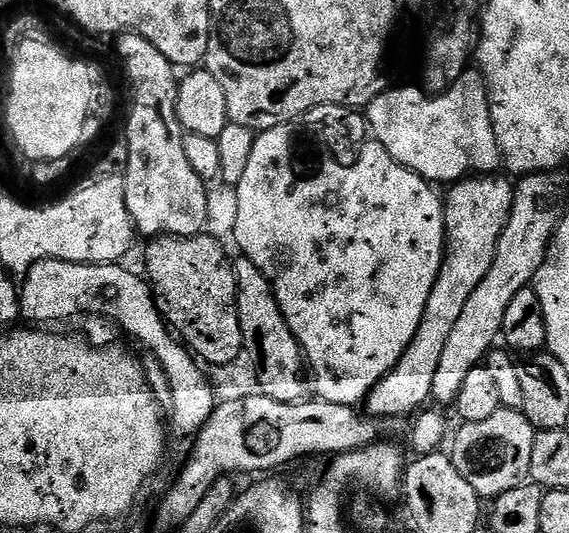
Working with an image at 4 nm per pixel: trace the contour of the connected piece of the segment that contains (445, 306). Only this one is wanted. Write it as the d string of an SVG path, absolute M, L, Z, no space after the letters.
M468 177L450 184L448 191L451 192L445 195L443 209L447 250L439 276L433 285L433 293L429 293L421 325L417 327L409 349L405 349L401 361L397 361L395 368L367 395L366 414L372 417L411 417L426 404L423 402L431 399L433 377L437 374L437 364L441 362L445 341L449 341L449 333L453 333L453 325L457 325L457 317L461 317L465 301L469 301L473 289L477 289L485 273L489 273L489 265L493 265L501 233L513 209L515 188L512 180L495 178L499 177Z

